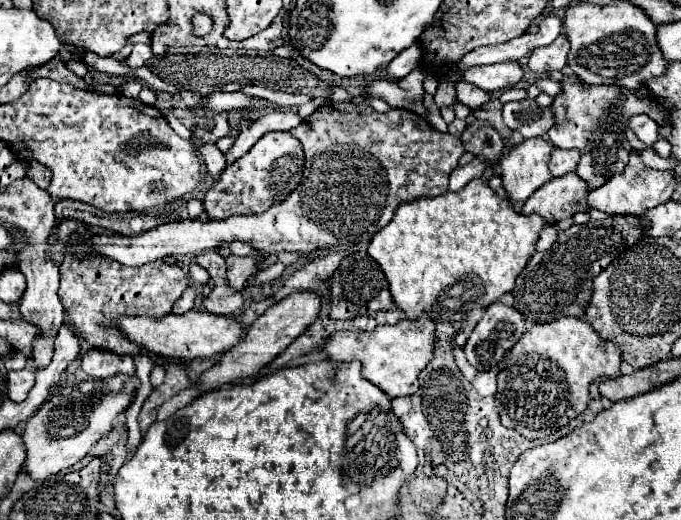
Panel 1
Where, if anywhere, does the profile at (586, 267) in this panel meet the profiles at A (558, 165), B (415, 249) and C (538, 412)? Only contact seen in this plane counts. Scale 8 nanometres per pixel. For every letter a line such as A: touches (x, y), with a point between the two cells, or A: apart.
A: apart
B: touches (522, 270)
C: touches (559, 318)

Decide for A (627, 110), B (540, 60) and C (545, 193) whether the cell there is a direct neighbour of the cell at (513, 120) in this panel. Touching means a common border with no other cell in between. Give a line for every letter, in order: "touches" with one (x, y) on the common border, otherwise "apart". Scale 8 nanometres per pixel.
A: touches (553, 122)
B: apart
C: apart

